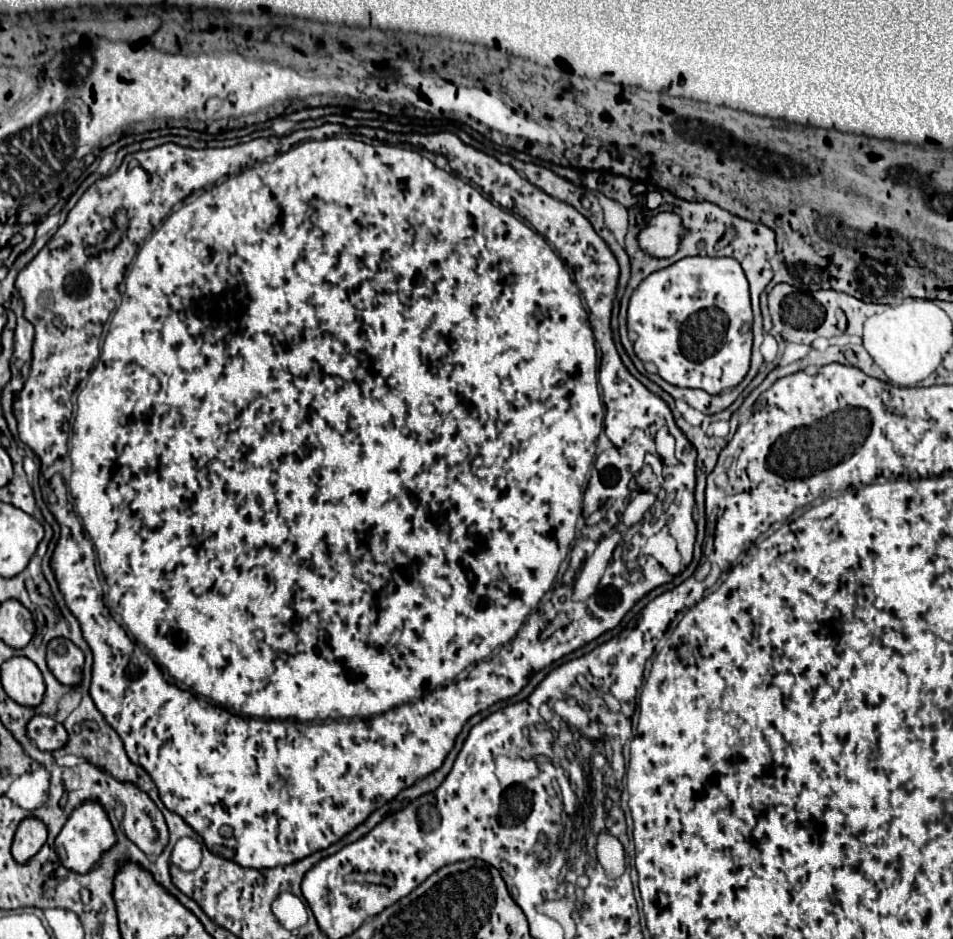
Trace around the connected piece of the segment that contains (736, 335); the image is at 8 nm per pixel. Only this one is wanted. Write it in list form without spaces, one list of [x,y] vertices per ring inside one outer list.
[[[685,257],[663,271],[651,273],[631,295],[627,325],[629,331],[637,335],[637,357],[655,363],[659,375],[671,385],[703,389],[709,395],[719,395],[725,389],[737,387],[749,371],[753,343],[749,283],[741,265],[731,257]]]

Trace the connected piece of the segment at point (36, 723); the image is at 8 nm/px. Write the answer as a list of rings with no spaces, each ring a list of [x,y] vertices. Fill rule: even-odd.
[[[35,715],[35,719],[31,719],[31,723],[27,725],[27,735],[41,751],[63,749],[69,739],[65,727],[49,715]]]

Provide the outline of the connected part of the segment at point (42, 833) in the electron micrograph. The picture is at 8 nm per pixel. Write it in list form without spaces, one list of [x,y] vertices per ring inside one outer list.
[[[29,817],[19,825],[11,853],[17,863],[27,863],[31,857],[35,857],[41,851],[45,841],[47,841],[47,827],[39,819]]]

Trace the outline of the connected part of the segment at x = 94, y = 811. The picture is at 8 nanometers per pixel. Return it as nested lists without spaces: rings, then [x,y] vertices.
[[[89,801],[71,813],[69,821],[65,823],[65,827],[61,829],[61,833],[55,839],[55,851],[57,851],[63,867],[67,867],[73,873],[83,875],[83,873],[93,871],[93,867],[101,861],[103,853],[107,853],[115,843],[117,843],[117,837],[107,819],[105,809],[99,803]]]

